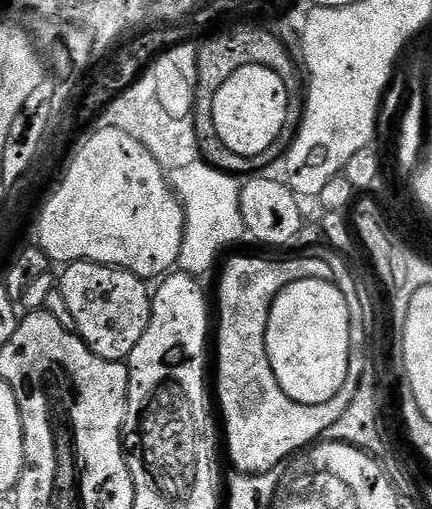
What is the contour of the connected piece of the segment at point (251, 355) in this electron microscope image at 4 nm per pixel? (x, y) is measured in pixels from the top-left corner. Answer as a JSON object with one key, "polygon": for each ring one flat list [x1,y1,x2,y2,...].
{"polygon":[[314,253,313,256,301,255,298,259,264,259,261,255,237,255,225,268,221,271,221,284,217,287,217,303,215,299,215,343,217,339,217,375,221,379,229,379,229,383,233,386,233,391,221,391,217,395,217,399,221,402,221,415,225,418,225,427,223,423,223,443,229,446,229,459,242,471,245,475,261,475,264,471,273,471,280,465,284,459,292,457,296,451,304,449,308,443,313,443,325,436,327,429,331,429,331,425,335,425,335,421,339,421,339,417,343,417,343,413,347,413,355,393,359,393,360,374,350,373,343,381,343,389,339,389,339,393,335,397,331,397,331,401,327,401,323,407,312,407,311,405,303,405,299,401,291,401,291,397,287,397,287,393,283,393,283,389,279,385,279,381,275,381,275,369,271,369,271,361,267,357,267,321,271,317,271,309,275,305,275,301,279,297,279,293,283,293,283,289,287,289,287,285,291,285,295,281,303,281,304,279,333,279,333,264,323,261,320,254]]}

